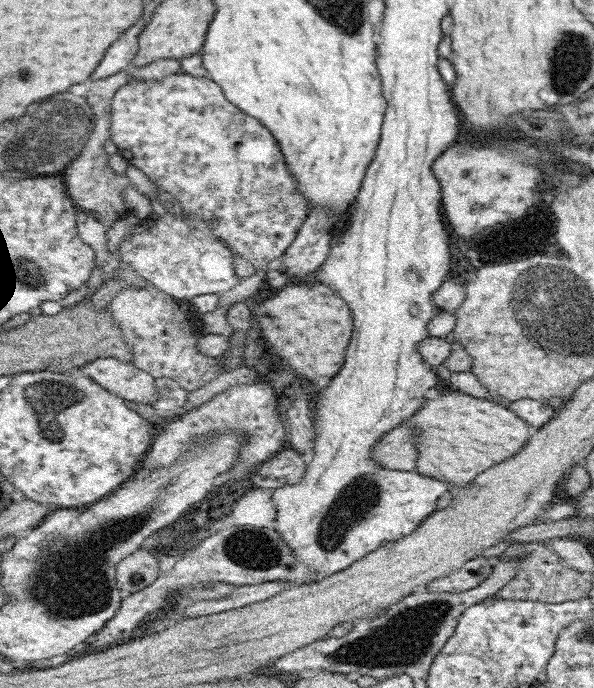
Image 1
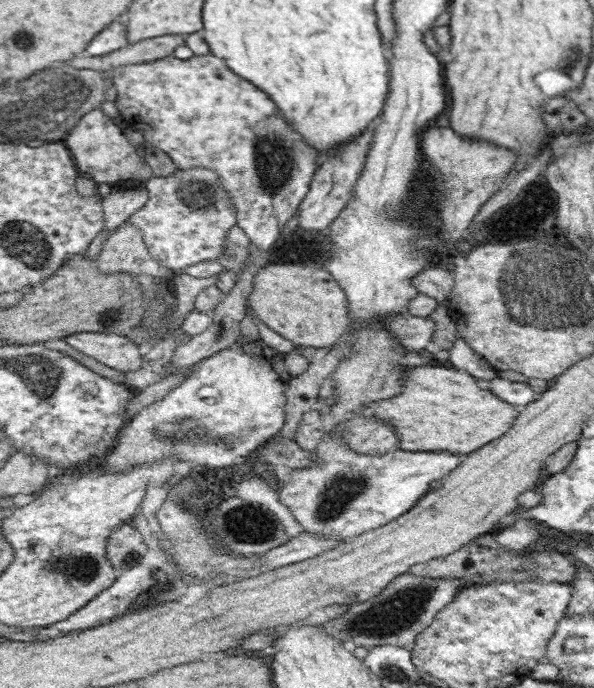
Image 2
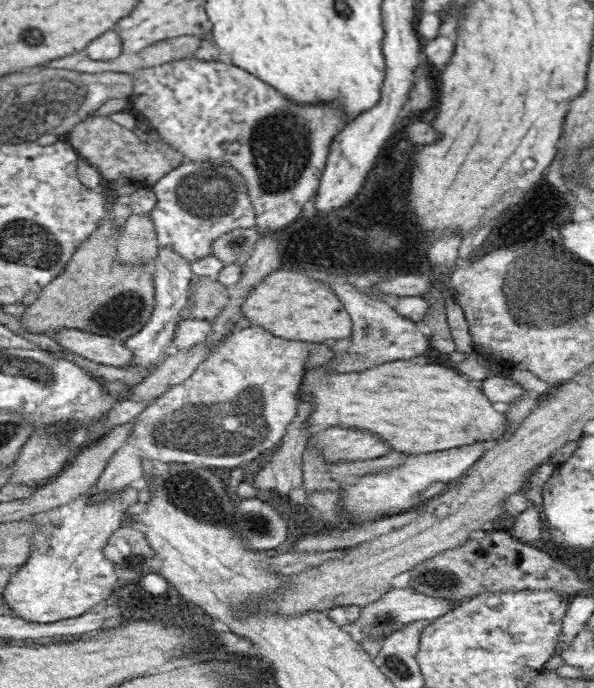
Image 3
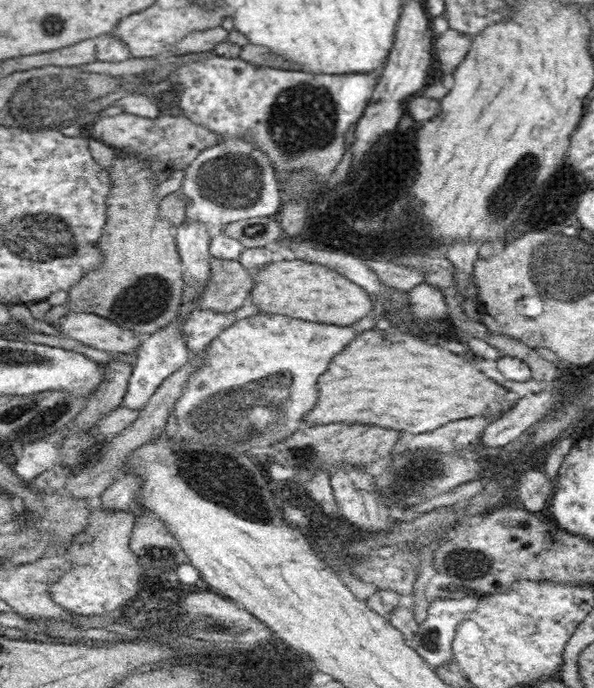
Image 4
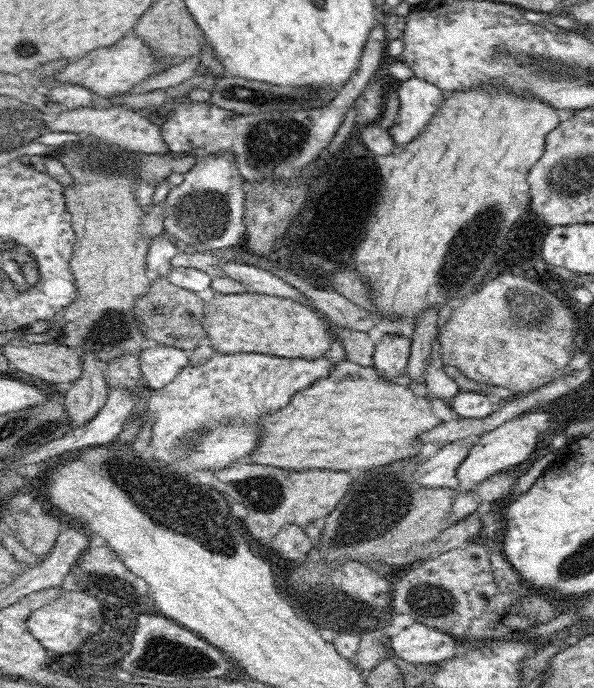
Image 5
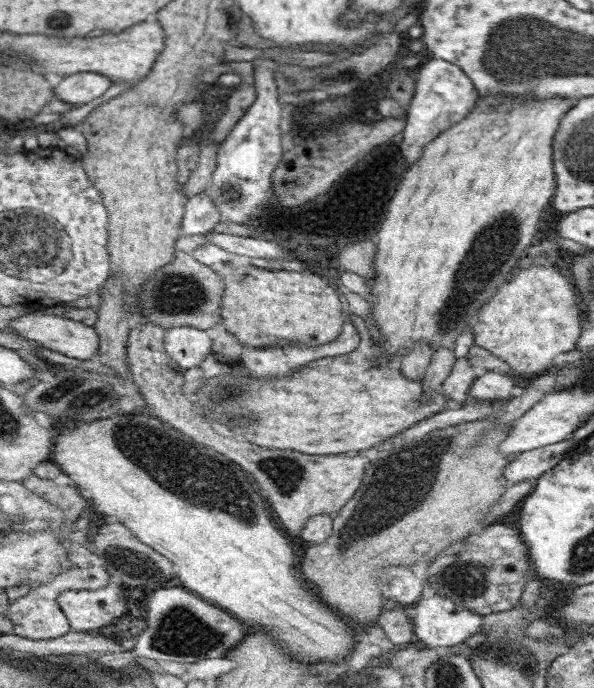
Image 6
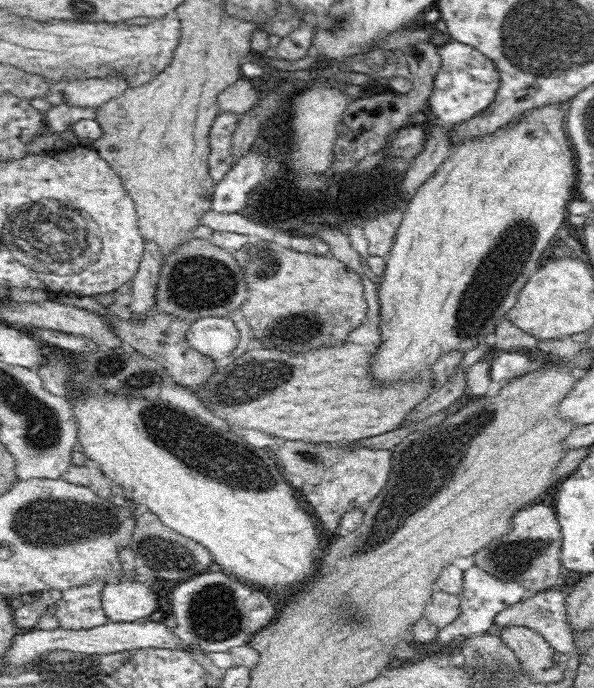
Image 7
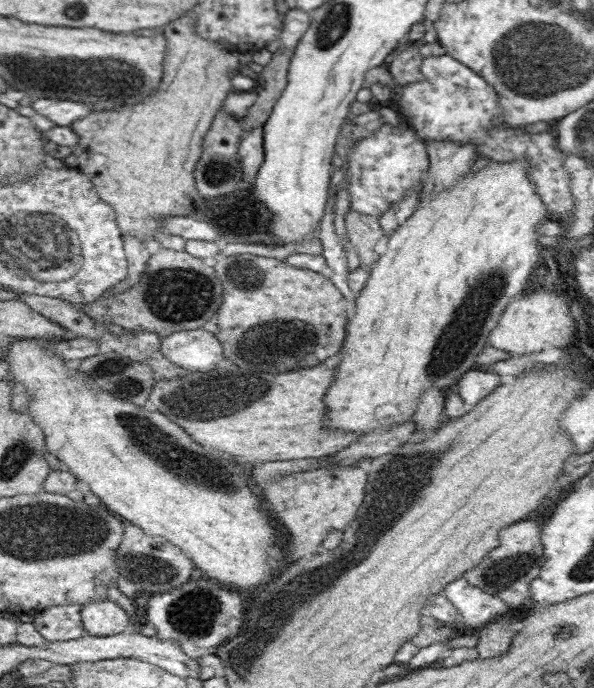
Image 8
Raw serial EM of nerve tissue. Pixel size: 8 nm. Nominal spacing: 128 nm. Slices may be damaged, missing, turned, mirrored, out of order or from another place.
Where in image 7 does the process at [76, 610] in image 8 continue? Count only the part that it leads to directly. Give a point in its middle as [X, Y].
[81, 608]

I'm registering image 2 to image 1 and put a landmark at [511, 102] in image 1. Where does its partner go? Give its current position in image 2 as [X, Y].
[506, 81]

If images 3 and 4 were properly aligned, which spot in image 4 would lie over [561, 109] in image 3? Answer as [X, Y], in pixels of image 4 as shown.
[574, 88]

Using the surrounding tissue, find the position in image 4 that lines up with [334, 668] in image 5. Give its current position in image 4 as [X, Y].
[378, 632]

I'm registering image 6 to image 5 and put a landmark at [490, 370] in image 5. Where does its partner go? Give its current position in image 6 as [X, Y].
[511, 352]

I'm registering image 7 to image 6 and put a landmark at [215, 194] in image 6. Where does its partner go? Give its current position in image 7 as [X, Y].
[235, 181]

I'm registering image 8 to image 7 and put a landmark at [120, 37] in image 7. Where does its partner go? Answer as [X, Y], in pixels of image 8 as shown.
[103, 47]

